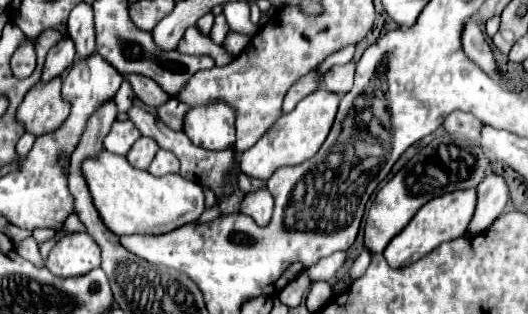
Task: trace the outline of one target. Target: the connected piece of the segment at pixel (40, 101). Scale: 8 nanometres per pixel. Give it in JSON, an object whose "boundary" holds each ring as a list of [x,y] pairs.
{"boundary":[[[55,77],[55,79],[47,81],[47,83],[39,81],[27,91],[25,99],[21,101],[21,105],[17,109],[17,119],[25,123],[25,129],[29,133],[33,133],[33,135],[51,133],[69,117],[69,103],[65,103],[65,99],[61,95],[61,83],[63,83],[63,79]]]}

